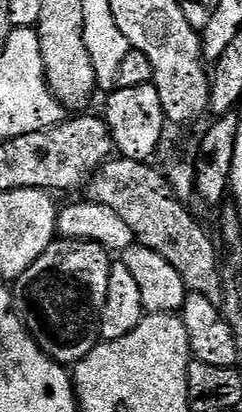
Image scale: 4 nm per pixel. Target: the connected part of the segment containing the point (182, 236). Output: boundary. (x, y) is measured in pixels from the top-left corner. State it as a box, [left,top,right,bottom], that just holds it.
[86,157,226,303]

